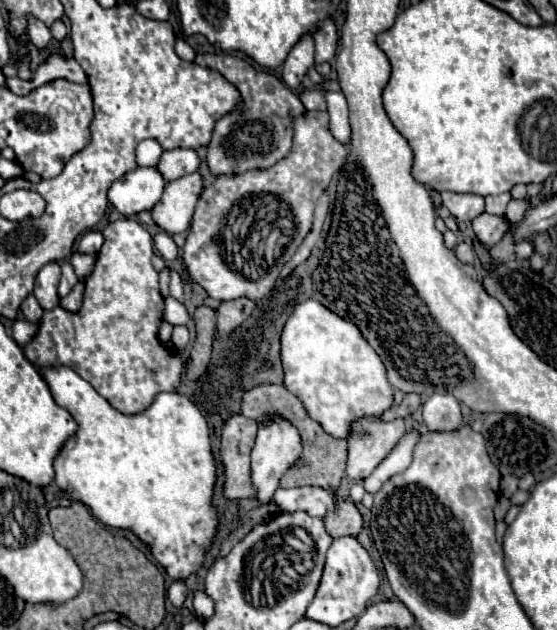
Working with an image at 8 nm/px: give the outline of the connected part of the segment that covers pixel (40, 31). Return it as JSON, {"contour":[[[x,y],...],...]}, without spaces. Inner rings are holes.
{"contour":[[[27,16],[27,32],[29,32],[33,44],[39,46],[39,48],[45,48],[49,44],[49,40],[51,40],[49,28],[35,16]]]}

